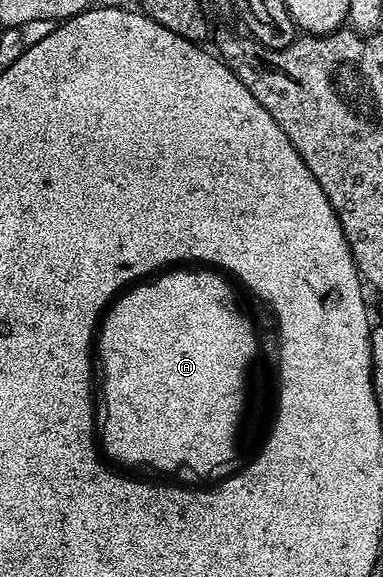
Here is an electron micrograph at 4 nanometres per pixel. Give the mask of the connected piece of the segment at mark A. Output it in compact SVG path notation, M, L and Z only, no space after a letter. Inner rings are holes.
M177 257L177 261L171 262L170 265L164 265L163 267L153 265L153 269L147 270L145 277L131 279L131 281L121 281L121 285L117 285L117 289L113 289L113 293L109 293L109 297L105 297L105 305L101 305L101 309L97 309L97 317L93 317L93 330L89 332L89 350L87 350L89 413L109 413L109 423L107 423L107 431L105 431L105 441L107 441L109 451L121 461L145 463L140 470L142 474L152 475L157 479L168 479L173 483L216 483L232 477L239 467L237 441L241 423L243 417L247 416L257 405L257 395L251 391L245 391L245 373L257 373L257 369L261 369L261 361L253 361L253 337L249 337L249 297L237 297L237 277L241 277L241 273L237 273L237 269L229 269L229 265L217 265L217 261L205 261L205 257Z

